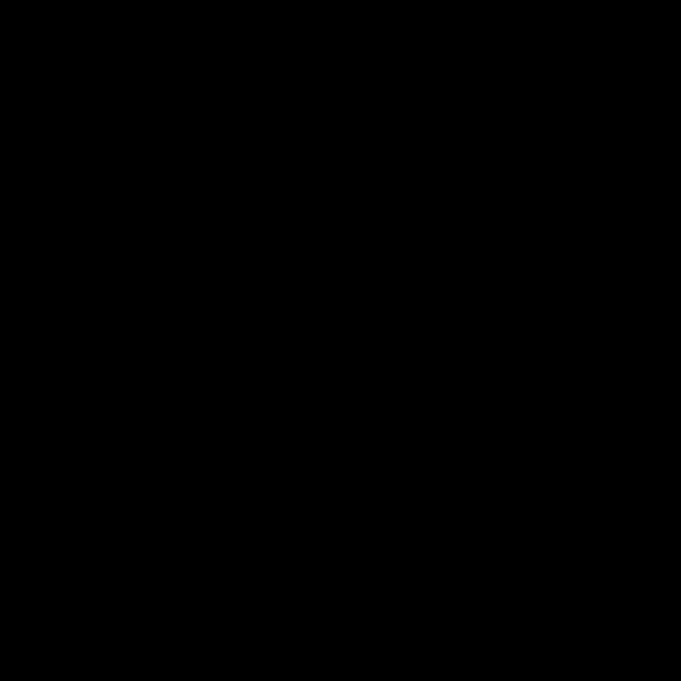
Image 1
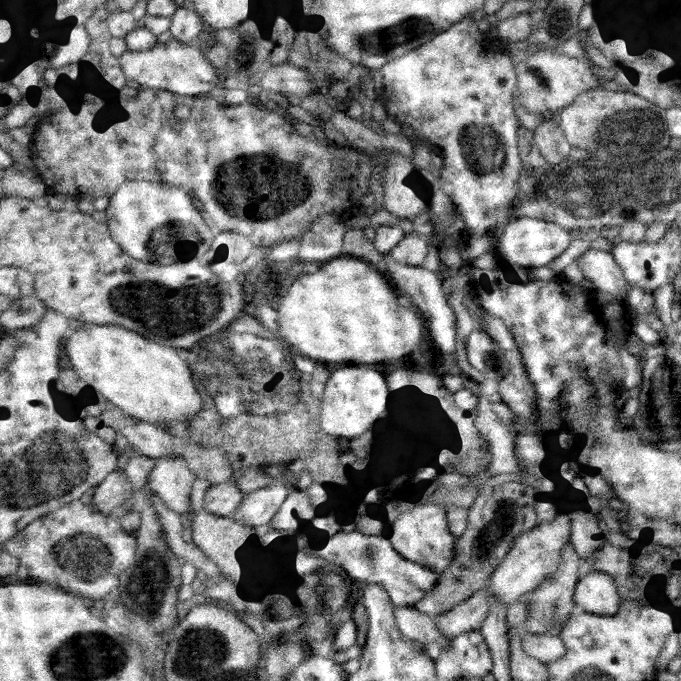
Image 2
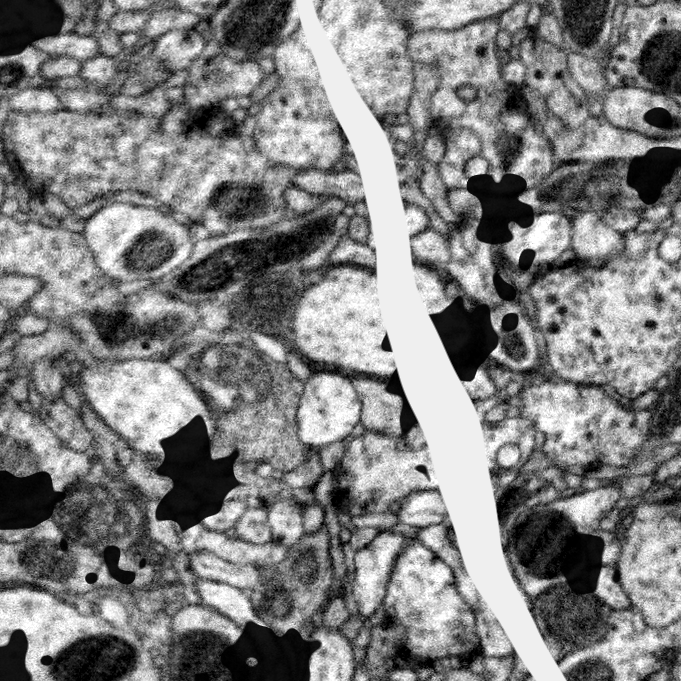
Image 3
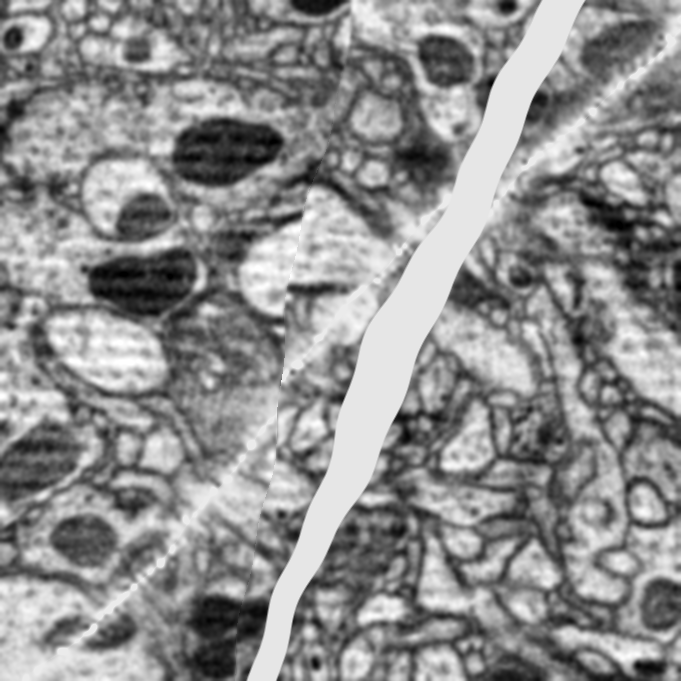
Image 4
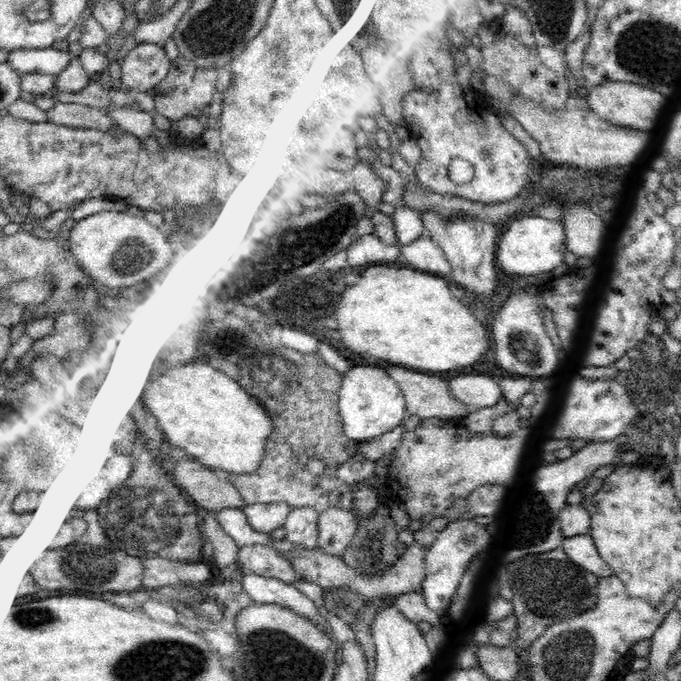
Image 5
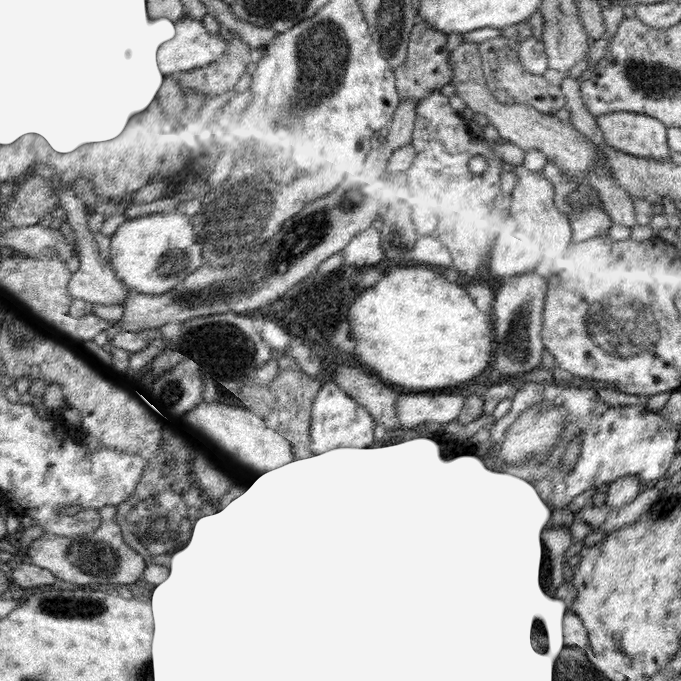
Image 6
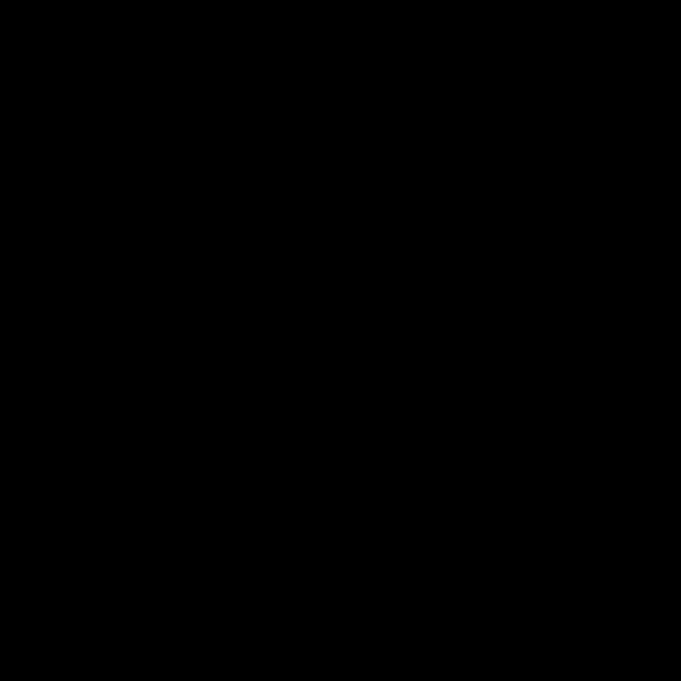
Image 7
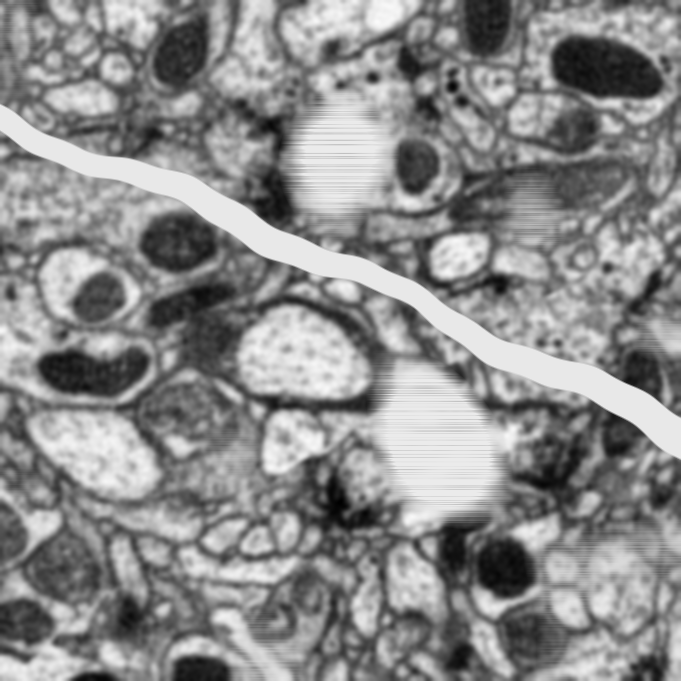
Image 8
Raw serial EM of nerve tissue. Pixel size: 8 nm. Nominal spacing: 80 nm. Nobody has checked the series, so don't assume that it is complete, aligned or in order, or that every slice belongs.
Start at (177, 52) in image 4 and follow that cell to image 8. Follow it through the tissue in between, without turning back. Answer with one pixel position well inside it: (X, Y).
(90, 97)

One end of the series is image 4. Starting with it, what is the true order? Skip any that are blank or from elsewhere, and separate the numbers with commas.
4, 2, 8, 3, 5, 6

